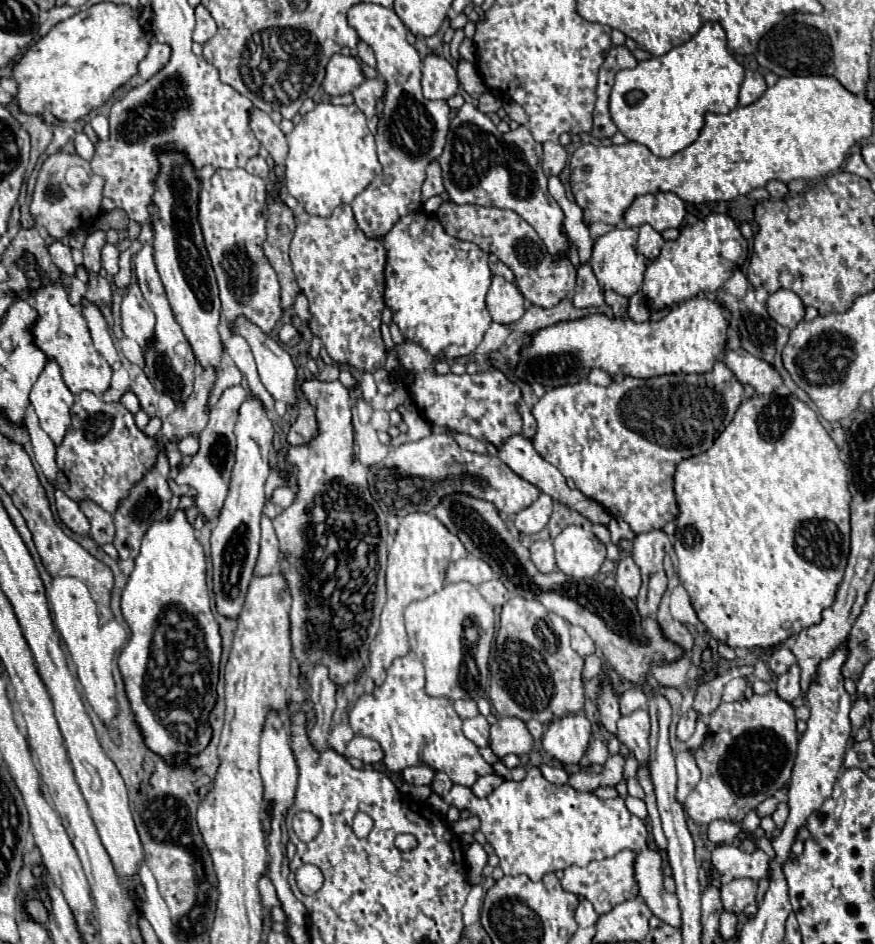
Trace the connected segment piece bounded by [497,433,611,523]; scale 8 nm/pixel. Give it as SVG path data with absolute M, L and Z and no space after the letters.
M519 433L507 437L507 439L501 443L501 447L497 449L497 457L499 457L513 473L517 473L517 475L523 477L525 481L533 483L535 487L539 487L541 493L547 493L549 497L559 499L561 503L567 503L569 507L581 511L589 521L593 521L593 523L609 523L609 521L611 521L611 515L609 515L599 503L589 501L589 499L587 499L581 491L577 491L577 489L569 489L567 483L565 483L565 477L561 475L561 471L559 471L557 467L553 467L551 463L547 463L547 461L535 451L535 447L531 445L531 441L529 441L527 437L523 437L523 435L519 435Z

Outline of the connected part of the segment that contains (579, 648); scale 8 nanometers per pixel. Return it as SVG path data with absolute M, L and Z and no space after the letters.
M571 625L571 647L573 647L581 657L587 657L587 655L593 655L593 653L595 653L595 643L593 643L593 639L585 633L583 627L577 627L577 625Z

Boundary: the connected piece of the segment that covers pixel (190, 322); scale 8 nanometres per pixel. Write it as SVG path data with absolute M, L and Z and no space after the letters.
M161 155L161 175L157 179L157 191L149 207L153 215L155 229L155 263L161 281L167 291L167 299L181 325L193 355L201 367L215 367L219 371L223 343L219 337L221 323L221 303L215 283L215 273L211 269L203 235L197 223L197 177L185 155Z

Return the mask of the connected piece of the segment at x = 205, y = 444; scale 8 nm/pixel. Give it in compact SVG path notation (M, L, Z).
M239 385L223 391L221 399L209 413L209 423L207 423L205 431L201 431L199 451L191 457L191 463L187 467L183 467L175 477L175 483L183 483L183 485L189 485L195 489L195 493L197 493L195 505L199 509L199 515L205 521L215 521L219 517L219 513L223 509L223 501L229 493L229 481L231 481L231 473L233 473L233 465L235 465L233 427L235 427L239 405L245 401L245 395L249 395L249 393Z

